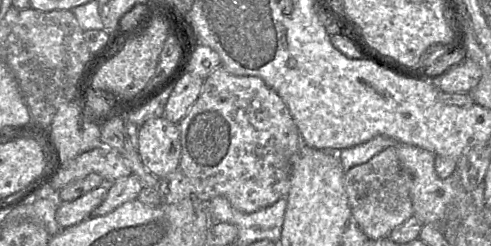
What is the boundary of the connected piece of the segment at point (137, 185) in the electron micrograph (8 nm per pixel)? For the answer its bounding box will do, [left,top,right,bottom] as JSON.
[90,176,142,217]

